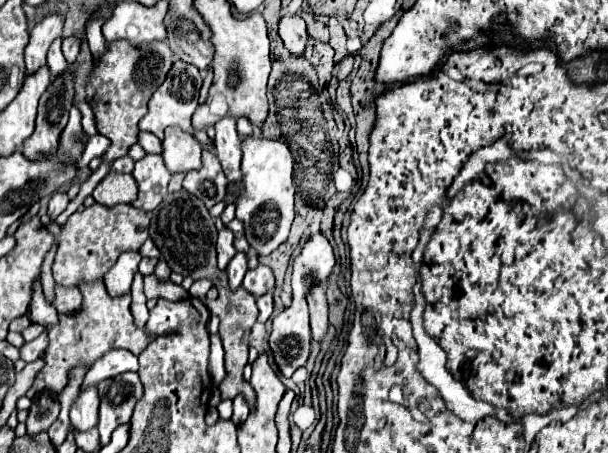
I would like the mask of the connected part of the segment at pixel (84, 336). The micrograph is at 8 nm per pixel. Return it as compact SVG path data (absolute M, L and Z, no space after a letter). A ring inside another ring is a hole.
M101 280L95 282L81 282L79 290L83 294L81 310L77 314L59 314L57 324L45 326L49 344L43 352L45 366L39 370L33 386L27 390L27 398L33 398L41 392L59 394L61 388L67 384L67 374L73 366L85 364L91 366L99 356L113 349L131 350L133 354L141 354L147 344L153 342L153 336L145 328L137 328L129 310L131 294L109 298L107 290Z

